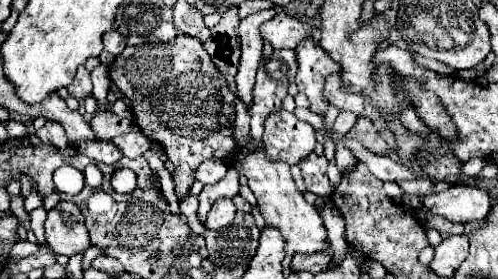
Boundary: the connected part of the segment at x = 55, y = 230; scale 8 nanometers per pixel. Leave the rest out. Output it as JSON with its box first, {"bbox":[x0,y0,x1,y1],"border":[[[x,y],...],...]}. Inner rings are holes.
{"bbox":[44,201,90,257],"border":[[[60,201],[54,209],[48,211],[44,229],[46,245],[54,253],[70,257],[74,253],[84,253],[90,243],[88,229],[84,225],[84,215],[80,207],[70,201]]]}

